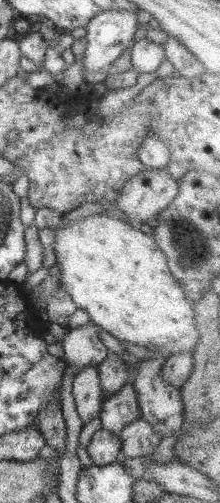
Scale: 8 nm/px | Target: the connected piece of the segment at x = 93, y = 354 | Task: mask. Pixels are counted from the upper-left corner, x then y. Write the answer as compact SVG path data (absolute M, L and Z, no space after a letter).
M93 322L83 328L68 330L61 344L64 347L64 360L74 368L74 375L84 366L98 366L109 354L99 338L100 328Z

